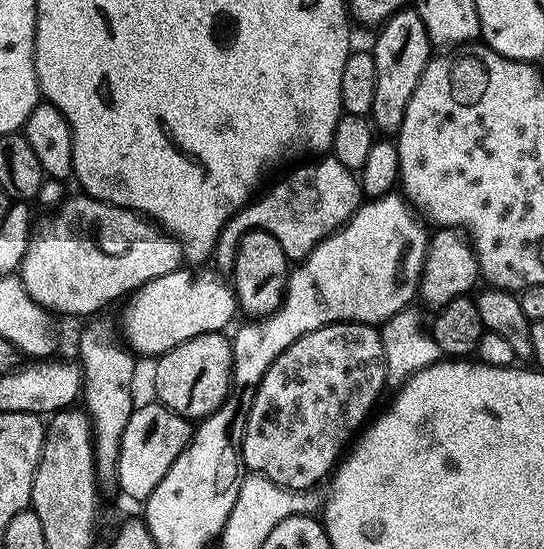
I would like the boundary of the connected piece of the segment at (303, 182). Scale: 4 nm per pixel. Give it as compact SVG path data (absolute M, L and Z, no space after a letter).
M330 155L311 159L303 164L295 167L300 169L293 170L284 181L277 182L264 197L256 196L227 220L215 244L213 262L215 261L216 270L233 269L238 245L251 229L260 229L273 235L280 243L288 262L298 263L358 211L364 195L359 187L359 178L352 170L337 163L337 159Z

